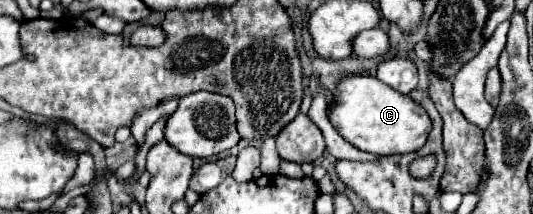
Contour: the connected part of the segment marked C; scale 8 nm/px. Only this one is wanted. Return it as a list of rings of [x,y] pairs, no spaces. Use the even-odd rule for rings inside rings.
[[[354,73],[342,77],[336,85],[336,93],[326,107],[326,115],[332,127],[356,149],[368,151],[374,155],[394,155],[410,153],[420,149],[426,143],[430,133],[430,119],[426,111],[408,95],[402,95],[370,77],[368,73]]]

